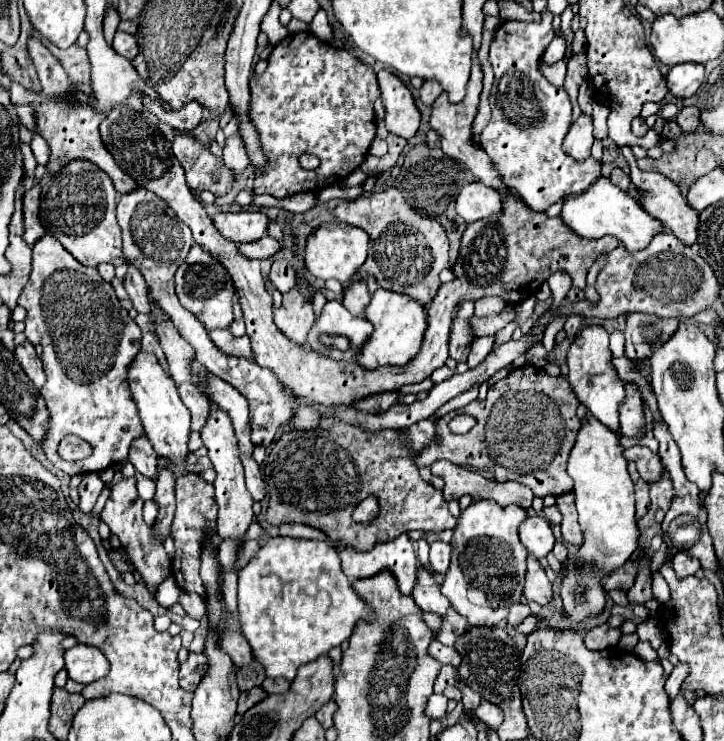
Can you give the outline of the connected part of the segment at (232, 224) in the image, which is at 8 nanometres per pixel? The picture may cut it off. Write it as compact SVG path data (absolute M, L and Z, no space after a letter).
M218 212L212 222L226 240L242 244L262 238L270 220L264 212Z

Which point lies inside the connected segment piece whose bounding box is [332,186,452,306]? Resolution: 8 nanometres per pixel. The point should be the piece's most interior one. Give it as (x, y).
(407, 251)

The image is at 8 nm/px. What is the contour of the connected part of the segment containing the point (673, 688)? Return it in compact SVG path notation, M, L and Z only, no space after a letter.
M678 662L666 680L666 692L670 698L674 698L680 692L680 686L682 686L686 674L688 674L688 666L684 666L684 662Z

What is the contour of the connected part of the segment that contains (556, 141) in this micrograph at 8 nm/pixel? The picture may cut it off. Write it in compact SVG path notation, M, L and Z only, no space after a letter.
M544 10L542 20L538 24L506 20L496 30L490 44L490 64L494 70L494 86L490 92L492 118L480 136L480 146L492 158L492 162L496 162L496 168L500 170L500 176L504 178L508 188L514 188L516 194L532 210L542 212L560 198L584 190L596 176L600 176L600 162L596 162L594 158L588 158L586 162L576 162L574 158L562 152L562 140L572 120L572 104L568 94L562 88L552 86L538 70L538 58L554 38L552 16L554 14L550 10Z

